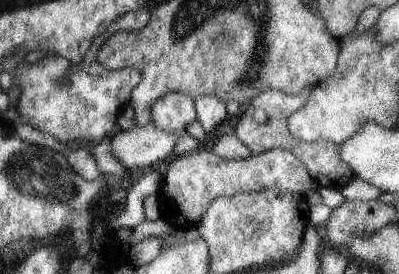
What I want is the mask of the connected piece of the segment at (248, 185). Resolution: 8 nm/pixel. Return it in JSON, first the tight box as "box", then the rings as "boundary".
{"box":[159,147,321,228],"boundary":[[[275,147],[246,159],[226,159],[209,150],[189,152],[173,157],[162,177],[159,190],[161,216],[176,228],[196,226],[204,217],[210,203],[219,197],[233,197],[239,193],[259,194],[264,188],[275,188],[291,194],[305,195],[308,190],[318,192],[321,186],[312,178],[305,165],[289,150]]]}

